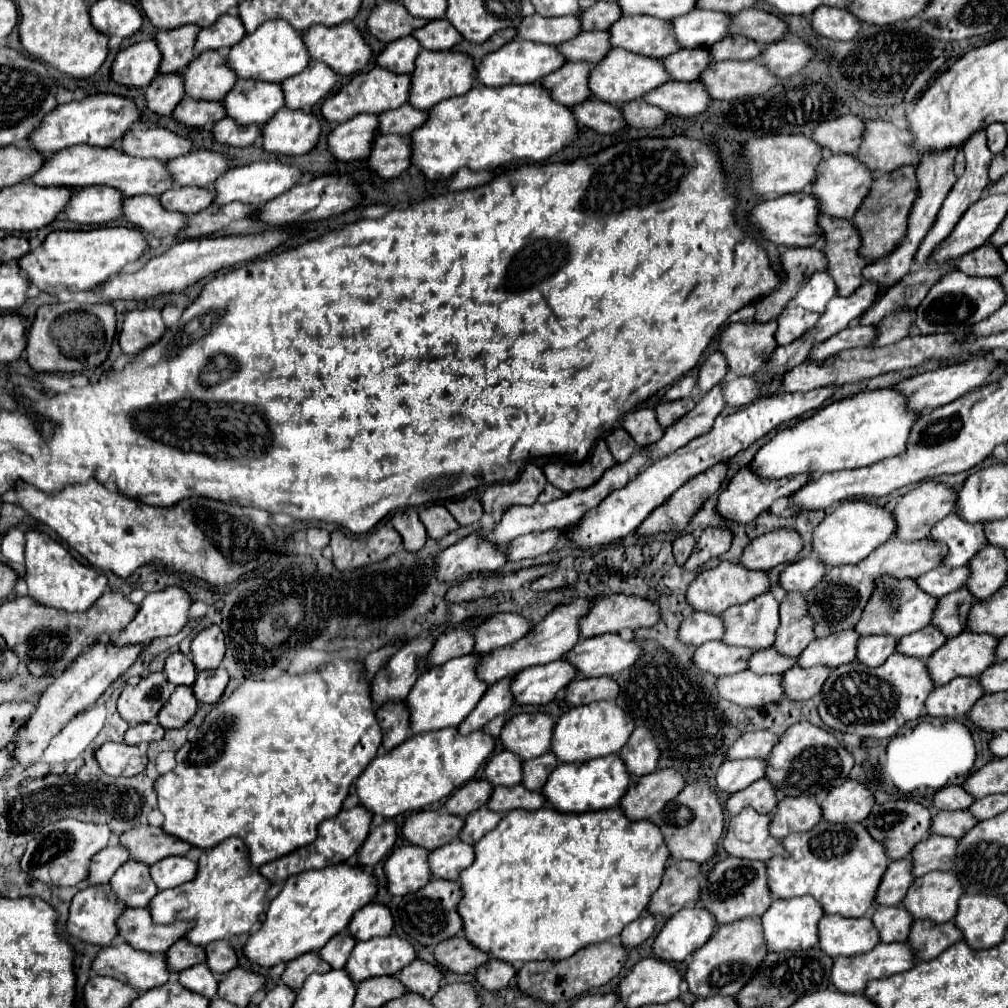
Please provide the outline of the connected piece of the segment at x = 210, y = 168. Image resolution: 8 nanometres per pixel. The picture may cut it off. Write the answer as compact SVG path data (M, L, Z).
M206 149L192 151L188 155L172 159L166 165L170 167L170 173L174 175L174 181L178 185L196 185L196 187L206 187L214 183L232 167L222 153Z

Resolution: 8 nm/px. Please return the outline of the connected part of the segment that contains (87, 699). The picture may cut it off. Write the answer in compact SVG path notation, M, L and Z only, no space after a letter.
M98 643L98 647L94 647L94 651L86 651L86 655L82 655L82 659L78 659L78 663L74 663L74 667L70 667L70 671L56 675L50 689L46 689L42 693L36 713L20 729L20 735L16 739L18 767L28 767L36 759L40 759L40 755L48 747L50 739L54 735L58 735L62 731L62 727L74 715L92 707L96 703L96 699L108 689L108 685L114 683L134 663L134 659L142 653L142 649L144 647L122 647L122 651L118 651L118 647L106 647L106 643Z

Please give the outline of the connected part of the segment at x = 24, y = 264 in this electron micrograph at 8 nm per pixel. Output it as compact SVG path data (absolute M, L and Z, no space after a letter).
M96 227L96 229L76 229L76 231L52 231L46 241L24 255L18 263L26 271L32 285L46 293L58 293L62 289L88 291L94 283L110 279L122 271L124 265L140 259L148 247L142 231L136 227Z

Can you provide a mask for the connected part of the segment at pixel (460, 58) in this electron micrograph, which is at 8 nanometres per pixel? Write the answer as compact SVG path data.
M422 49L420 55L418 55L418 67L412 73L410 105L420 107L422 111L428 111L434 105L438 105L442 99L448 99L448 97L454 97L454 95L464 95L474 85L474 73L476 73L474 59L466 53Z

